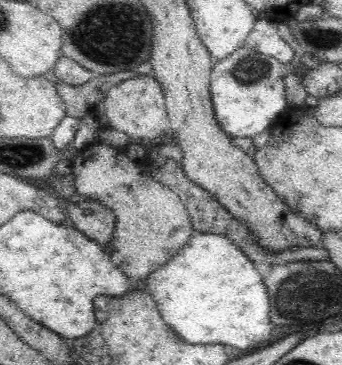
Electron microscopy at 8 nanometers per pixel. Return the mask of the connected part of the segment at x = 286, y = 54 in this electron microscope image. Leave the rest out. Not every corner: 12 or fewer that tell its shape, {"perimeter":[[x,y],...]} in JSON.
{"perimeter":[[260,17],[248,48],[290,65],[295,57],[276,21]]}

